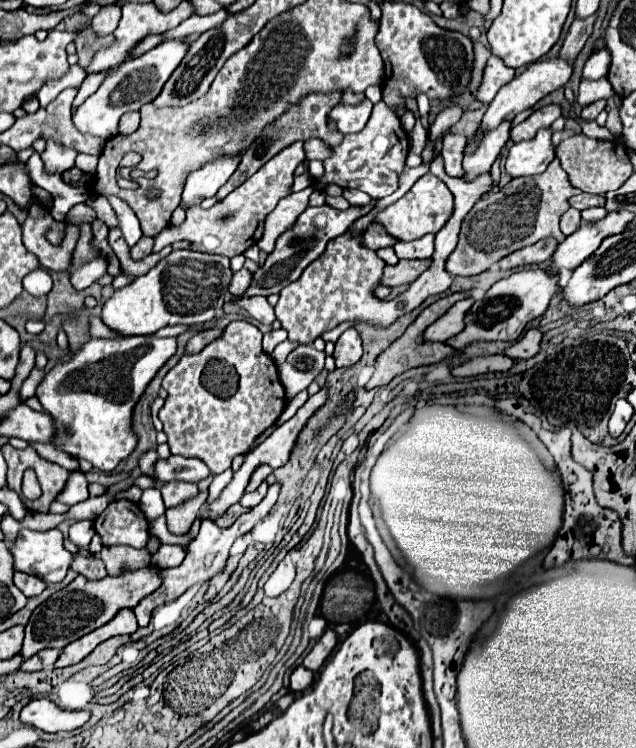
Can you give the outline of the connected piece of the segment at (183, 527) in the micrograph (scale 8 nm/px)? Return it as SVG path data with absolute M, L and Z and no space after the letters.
M200 492L196 498L176 506L176 508L168 508L166 510L166 520L168 520L168 530L172 534L186 534L194 522L194 518L198 516L198 510L202 508L204 504L204 498L208 494L206 492Z

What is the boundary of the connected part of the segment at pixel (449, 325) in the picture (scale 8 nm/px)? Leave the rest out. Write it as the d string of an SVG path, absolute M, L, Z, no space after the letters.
M472 298L456 302L444 316L440 316L424 330L422 338L426 342L446 342L448 338L460 334L460 330L464 328L464 314L466 310L470 310L470 306L472 306Z

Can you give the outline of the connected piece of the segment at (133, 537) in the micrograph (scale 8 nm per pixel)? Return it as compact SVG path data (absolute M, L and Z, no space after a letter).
M122 498L108 504L108 508L94 520L94 530L100 534L104 546L126 544L144 548L148 540L148 520L138 504Z

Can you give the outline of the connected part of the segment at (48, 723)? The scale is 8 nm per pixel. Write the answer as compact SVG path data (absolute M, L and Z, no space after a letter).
M34 698L20 712L20 722L22 724L40 728L44 732L74 730L74 728L82 726L88 718L90 718L90 712L62 710L54 702L50 702L48 698Z

